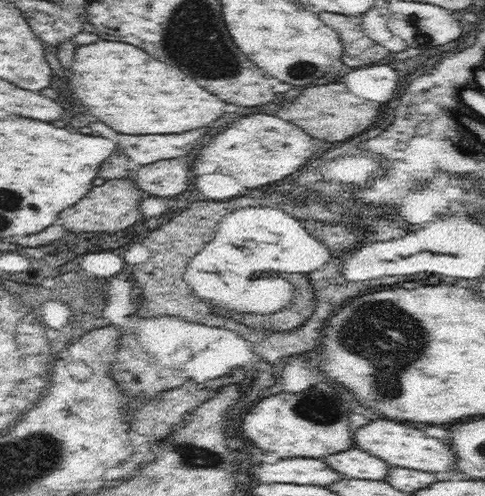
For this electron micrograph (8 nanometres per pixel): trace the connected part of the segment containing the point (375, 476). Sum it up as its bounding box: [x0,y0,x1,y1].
[322,450,388,480]

